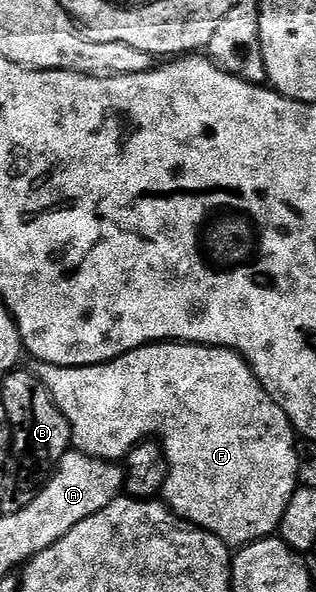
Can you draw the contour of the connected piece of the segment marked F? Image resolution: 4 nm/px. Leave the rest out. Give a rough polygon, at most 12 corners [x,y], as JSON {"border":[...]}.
{"border":[[155,342],[34,361],[104,462],[161,434],[163,501],[230,548],[278,533],[299,438],[244,358]]}

